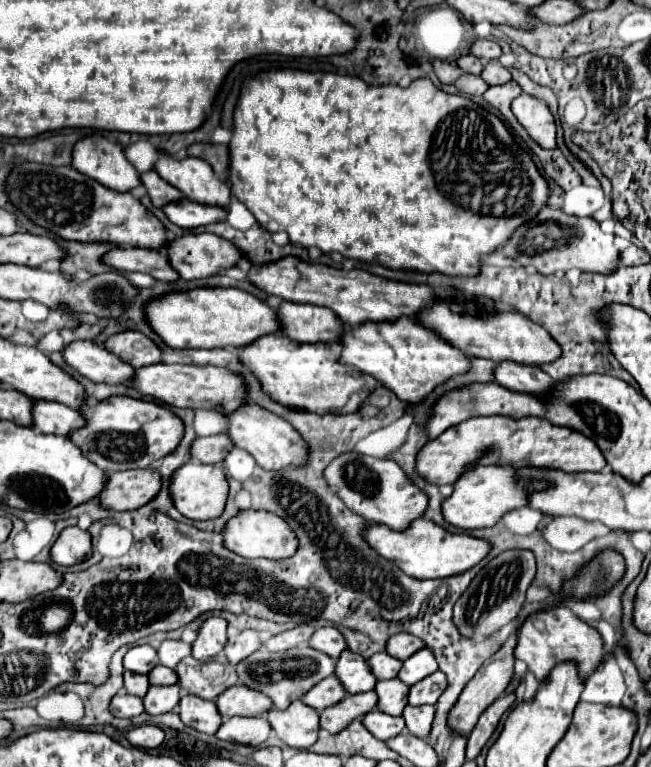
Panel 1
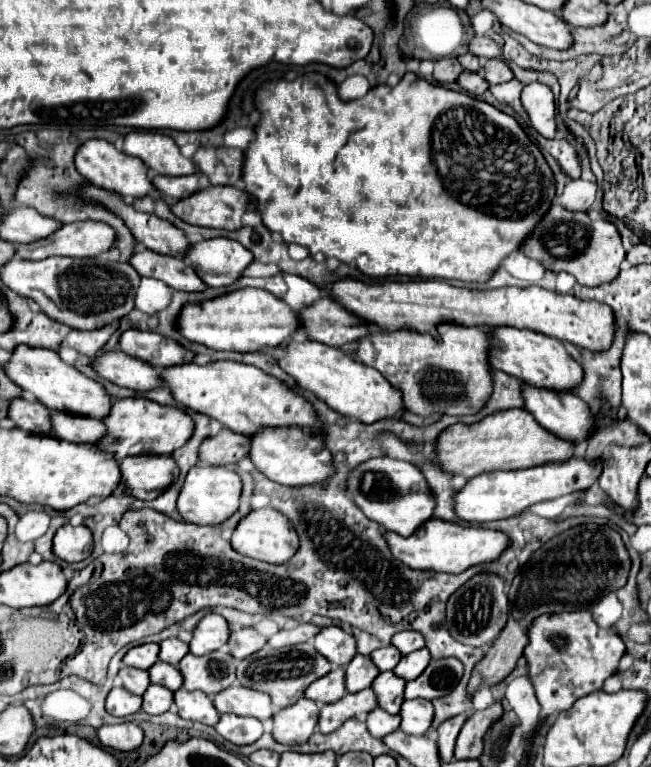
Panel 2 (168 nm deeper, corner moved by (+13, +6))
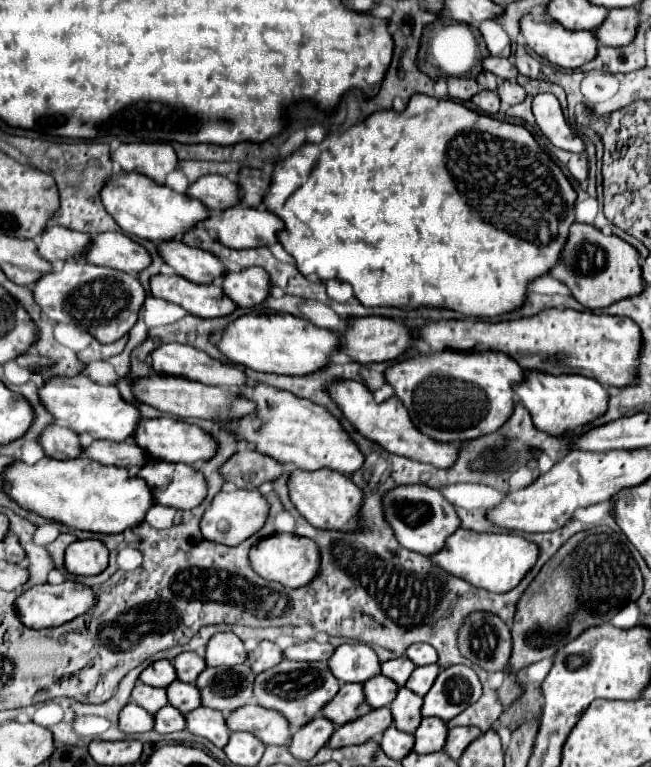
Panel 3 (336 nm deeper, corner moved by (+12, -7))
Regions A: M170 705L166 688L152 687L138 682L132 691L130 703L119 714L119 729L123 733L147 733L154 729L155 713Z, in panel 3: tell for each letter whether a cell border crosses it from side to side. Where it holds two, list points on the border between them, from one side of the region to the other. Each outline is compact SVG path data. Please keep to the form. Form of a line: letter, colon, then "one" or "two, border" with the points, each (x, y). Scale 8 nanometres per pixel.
A: two, border (130, 702), (138, 703), (154, 715)

